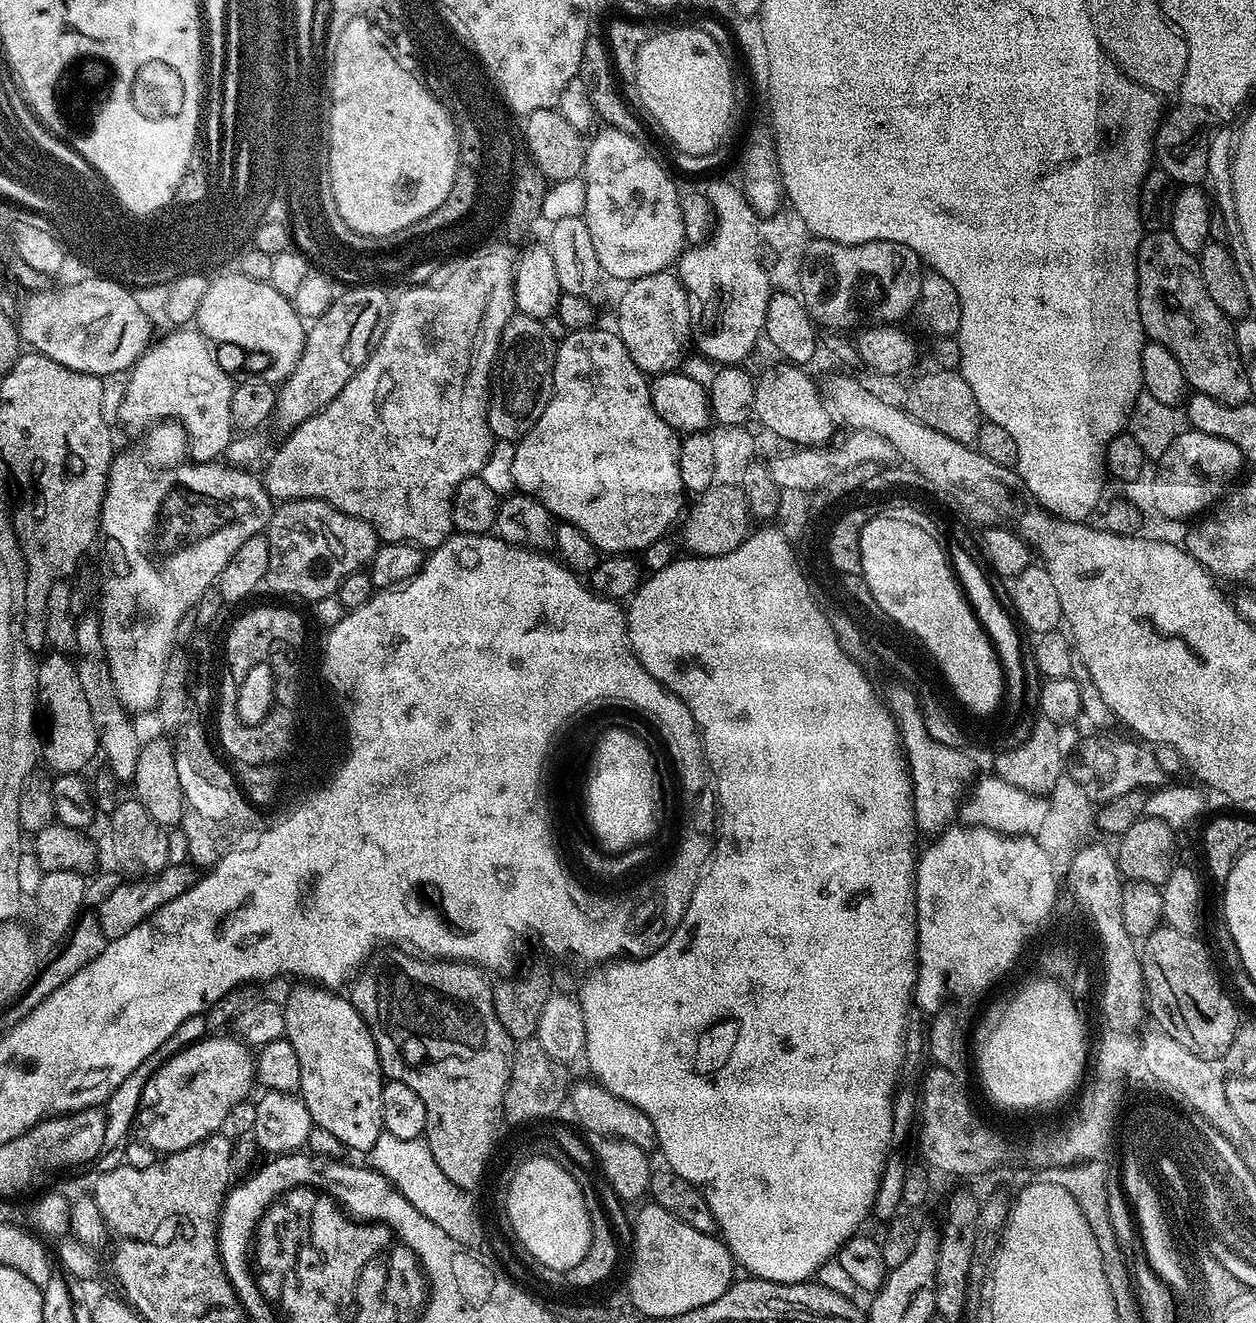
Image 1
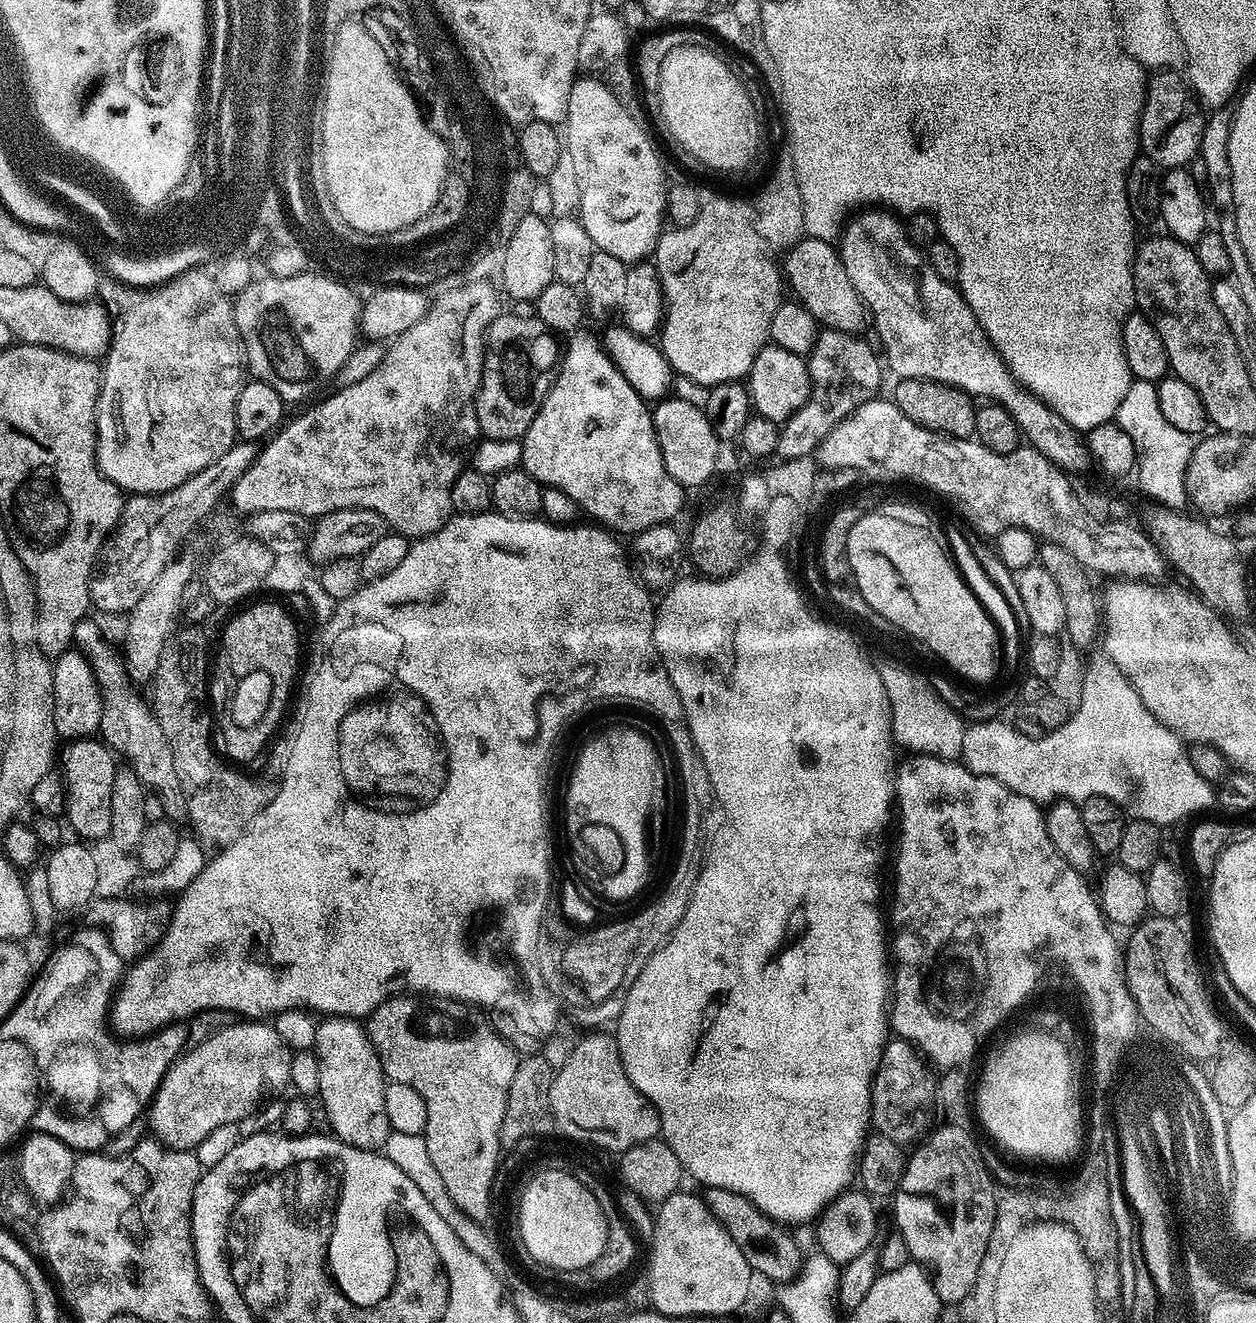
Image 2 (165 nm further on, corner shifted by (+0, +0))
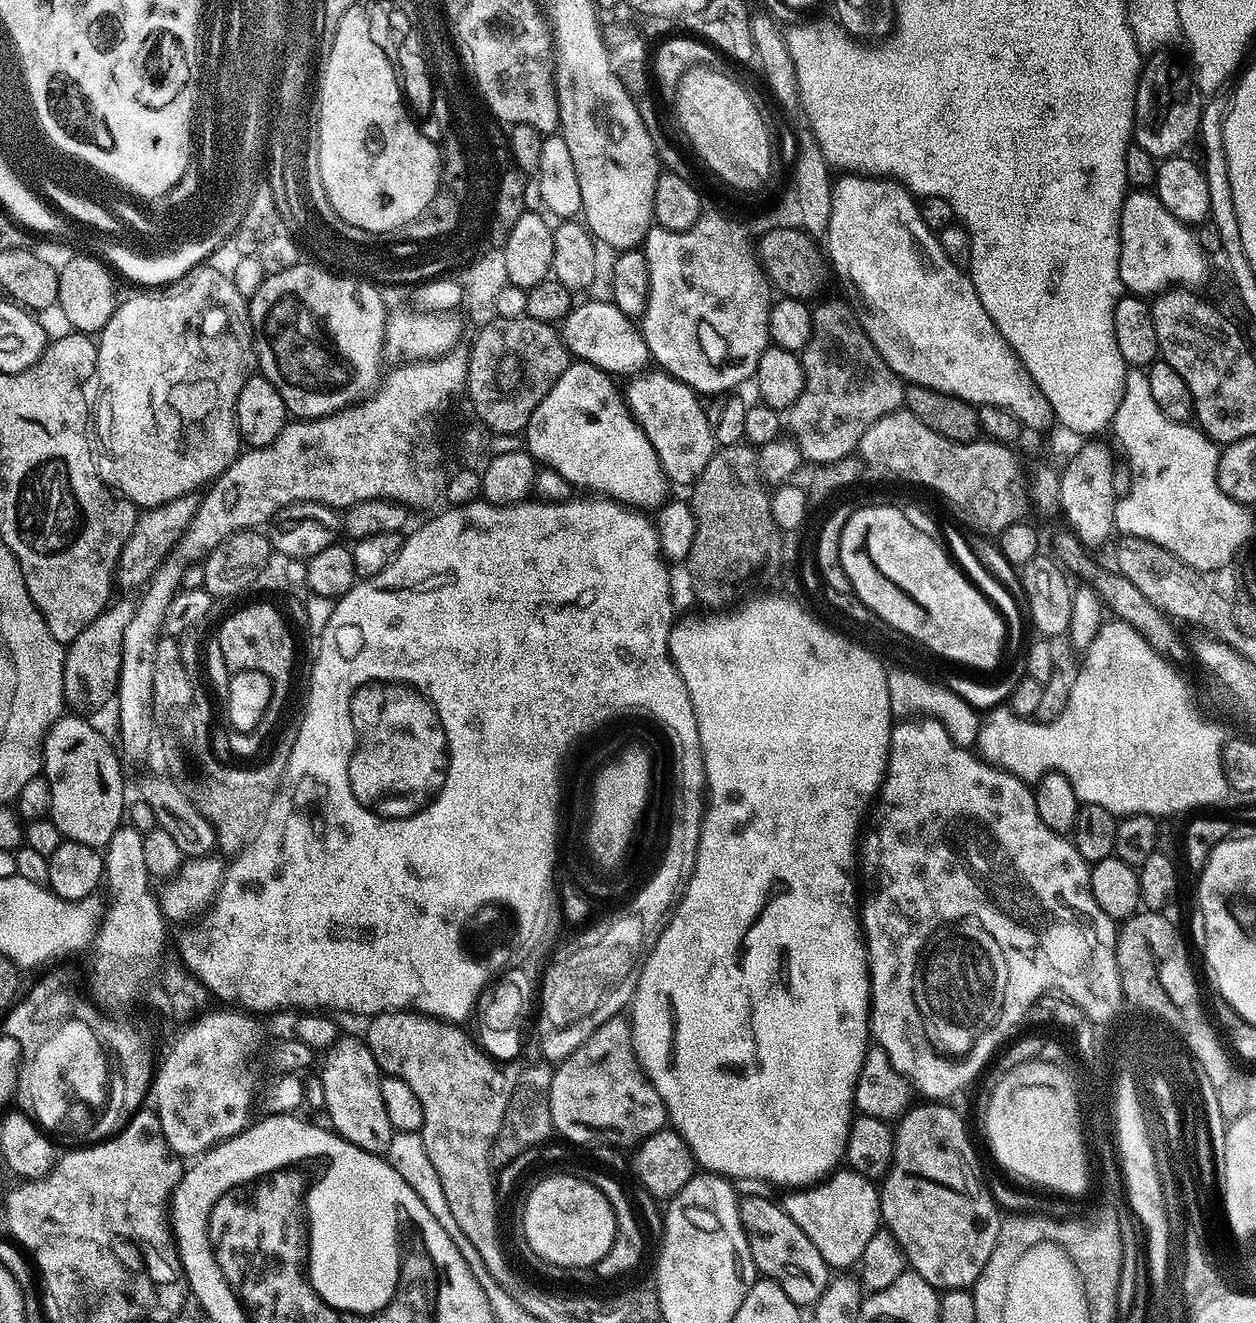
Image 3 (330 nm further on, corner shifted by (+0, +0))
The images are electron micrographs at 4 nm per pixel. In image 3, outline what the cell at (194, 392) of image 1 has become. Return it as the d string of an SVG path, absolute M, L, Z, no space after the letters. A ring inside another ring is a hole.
M203 262L197 271L186 275L173 288L162 295L153 297L133 297L121 299L106 326L98 333L96 345L96 400L94 396L94 440L98 445L98 467L100 477L109 488L115 490L123 499L145 510L160 507L164 503L173 502L183 496L199 493L205 486L211 485L229 468L242 451L240 428L236 424L236 403L238 394L242 394L242 386L253 375L258 364L252 319L248 313L248 300L245 293L235 285L228 272L219 272L211 263Z

